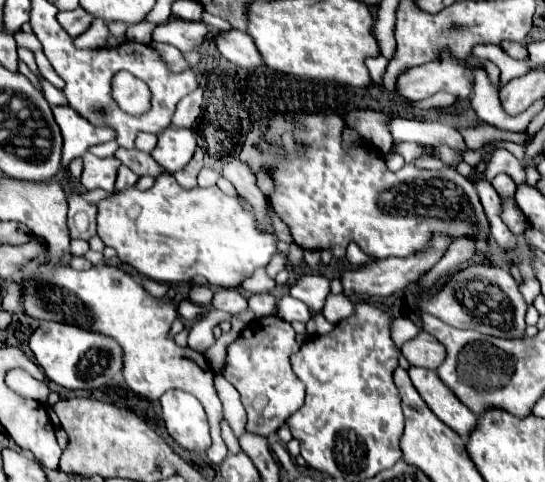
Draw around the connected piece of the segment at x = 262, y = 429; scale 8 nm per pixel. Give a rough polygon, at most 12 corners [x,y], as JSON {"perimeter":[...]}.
{"perimeter":[[290,323],[246,325],[228,347],[224,377],[268,437],[302,407],[304,383]]}

